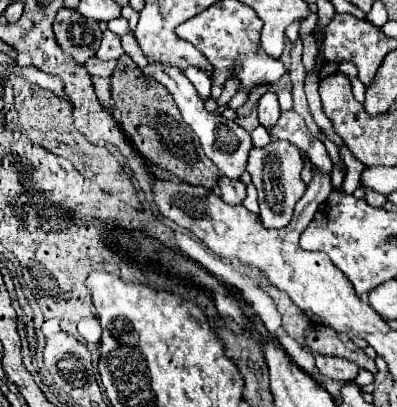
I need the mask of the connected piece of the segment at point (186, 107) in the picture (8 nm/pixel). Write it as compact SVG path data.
M150 64L146 66L144 70L148 76L152 76L156 82L160 82L162 86L168 88L168 92L174 96L174 102L178 104L180 112L182 112L182 118L186 124L190 124L190 128L194 130L194 134L200 138L202 142L202 148L206 152L206 156L218 166L220 174L232 178L232 180L238 180L242 176L242 172L246 170L246 162L248 162L248 152L252 148L252 142L250 142L250 134L240 128L234 120L226 120L218 114L210 114L206 108L204 108L204 102L202 98L198 96L196 88L192 86L192 82L182 74L178 72L178 68L170 68L166 64Z

